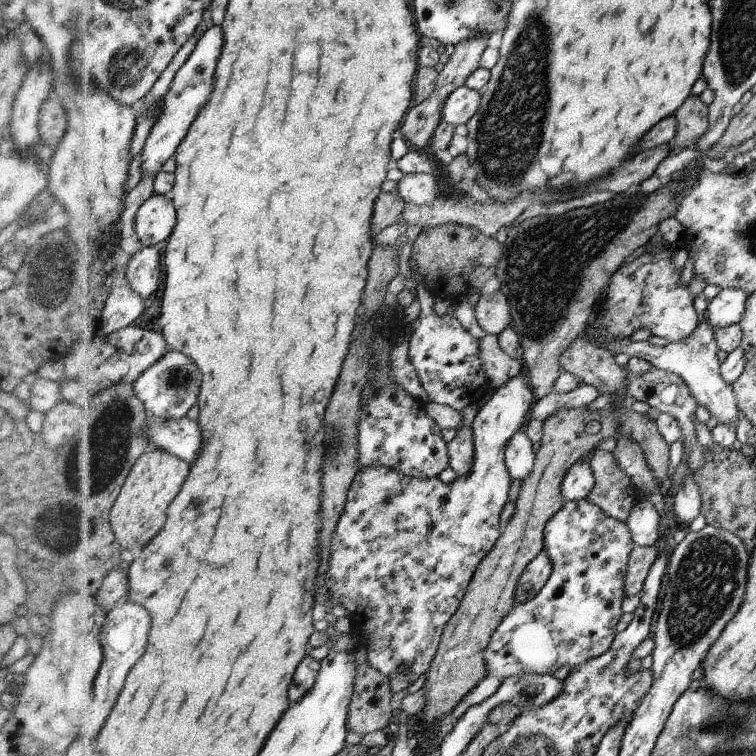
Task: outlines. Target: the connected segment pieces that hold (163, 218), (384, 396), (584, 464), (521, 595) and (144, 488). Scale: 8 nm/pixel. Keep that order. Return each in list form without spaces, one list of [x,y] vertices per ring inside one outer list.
[[[154,195],[140,208],[136,218],[137,236],[144,247],[166,242],[178,226],[178,212],[169,195]]]
[[[400,385],[382,388],[361,406],[358,422],[358,465],[388,466],[414,478],[436,478],[450,465],[450,448],[442,440],[442,430],[424,410],[425,402],[415,399]]]
[[[588,459],[577,461],[567,470],[563,480],[562,493],[566,501],[582,500],[594,486],[594,473]]]
[[[542,550],[538,557],[527,566],[526,572],[519,578],[518,592],[515,593],[515,604],[522,604],[532,600],[552,572],[552,561],[546,550]]]
[[[151,448],[134,465],[111,512],[114,532],[123,548],[141,552],[164,530],[172,502],[179,497],[192,472],[192,463],[166,450]]]

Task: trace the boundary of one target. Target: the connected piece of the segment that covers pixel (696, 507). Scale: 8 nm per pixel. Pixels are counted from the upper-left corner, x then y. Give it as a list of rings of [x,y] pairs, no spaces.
[[[693,473],[688,474],[674,496],[673,509],[679,525],[681,527],[690,525],[692,520],[702,513],[702,506],[703,500],[700,488],[694,480]]]

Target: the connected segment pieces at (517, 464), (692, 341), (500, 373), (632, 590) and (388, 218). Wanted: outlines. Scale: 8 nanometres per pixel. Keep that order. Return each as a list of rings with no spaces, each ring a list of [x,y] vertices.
[[[520,430],[507,446],[507,469],[513,479],[524,480],[530,476],[536,458],[532,444],[526,431]]]
[[[703,292],[696,295],[695,309],[696,314],[699,314],[700,317],[700,326],[696,326],[695,332],[690,337],[684,338],[684,340],[670,342],[666,346],[656,346],[648,341],[632,342],[630,338],[610,338],[606,332],[602,332],[596,326],[586,328],[588,330],[586,336],[596,340],[603,349],[608,349],[614,355],[622,353],[631,357],[638,357],[649,362],[653,368],[677,374],[686,382],[686,386],[688,386],[690,394],[697,404],[704,404],[717,422],[724,424],[724,426],[730,426],[730,424],[737,426],[739,408],[736,406],[733,385],[724,382],[721,377],[721,364],[718,356],[716,356],[719,348],[716,340],[714,340],[714,328],[704,318],[705,311],[708,310],[707,299],[706,294]]]
[[[486,333],[482,340],[478,341],[480,356],[482,356],[482,368],[487,379],[494,388],[507,385],[524,370],[524,364],[519,358],[512,358],[499,345],[497,335]]]
[[[658,539],[656,546],[635,546],[631,553],[631,568],[628,573],[627,592],[628,596],[636,596],[643,592],[647,577],[650,576],[651,566],[655,564],[656,558],[664,544]]]
[[[386,193],[380,194],[374,208],[374,216],[372,217],[371,233],[372,236],[378,236],[384,228],[395,225],[401,220],[406,210],[406,203],[399,194]]]

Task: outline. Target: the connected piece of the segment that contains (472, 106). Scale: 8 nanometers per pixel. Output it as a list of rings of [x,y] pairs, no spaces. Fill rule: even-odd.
[[[466,85],[454,90],[444,102],[442,120],[454,127],[466,124],[480,108],[480,97],[481,94],[478,91]]]

